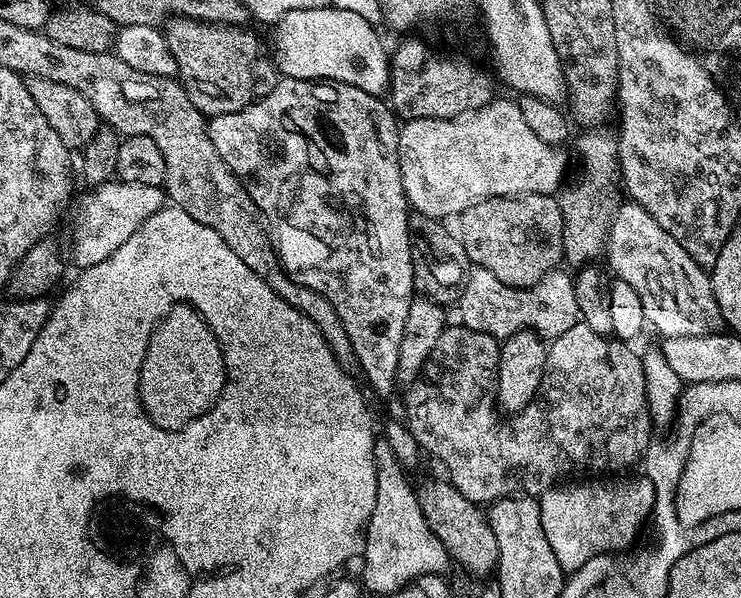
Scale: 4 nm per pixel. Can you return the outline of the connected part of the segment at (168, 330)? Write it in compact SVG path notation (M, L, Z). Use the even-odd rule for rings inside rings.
M181 302L152 331L140 371L140 405L154 426L176 432L214 407L224 389L225 375L216 335L196 309Z

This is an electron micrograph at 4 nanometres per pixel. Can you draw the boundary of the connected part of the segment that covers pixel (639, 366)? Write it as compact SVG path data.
M577 322L574 326L570 326L570 330L566 330L566 334L555 337L548 344L548 357L546 358L546 370L544 377L540 383L540 390L536 399L531 400L528 405L515 413L511 417L509 424L500 424L502 419L501 413L498 411L496 403L496 367L500 361L500 344L497 337L486 334L485 332L475 332L463 326L445 327L443 339L436 347L429 359L424 364L424 369L412 383L407 385L408 393L404 396L404 414L403 419L407 423L410 434L414 436L420 444L421 449L425 453L429 452L432 460L442 462L448 468L447 479L458 490L458 494L462 494L470 502L481 506L491 505L494 500L501 500L504 496L530 496L539 497L541 494L553 487L567 472L580 472L576 474L584 474L589 468L592 474L608 474L611 468L628 468L632 463L639 461L647 450L648 445L654 439L654 425L652 416L648 413L648 399L646 398L646 374L644 373L644 361L639 355L628 352L624 356L624 364L615 364L612 361L612 352L608 349L608 340L598 333L590 330L590 326L583 322Z

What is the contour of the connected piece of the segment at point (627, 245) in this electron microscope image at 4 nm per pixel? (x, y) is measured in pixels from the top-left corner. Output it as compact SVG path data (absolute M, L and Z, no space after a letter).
M621 203L614 213L608 230L607 260L609 266L616 271L615 279L630 282L630 286L634 286L638 298L642 298L645 321L651 327L653 324L661 332L661 337L686 338L721 331L724 319L714 298L711 275L698 262L694 262L694 258L690 258L690 254L686 254L686 250L682 250L682 246L678 246L678 242L674 242L674 238L670 238L670 234L666 234L666 230L662 230L662 226L658 226L658 222L654 222L654 218L650 218L650 214L646 214L640 204Z

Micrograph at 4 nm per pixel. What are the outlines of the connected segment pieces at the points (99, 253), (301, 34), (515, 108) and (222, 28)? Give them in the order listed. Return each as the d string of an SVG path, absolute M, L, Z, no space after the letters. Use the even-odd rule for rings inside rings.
M113 178L106 184L97 184L88 193L81 198L76 204L76 209L72 212L72 256L70 252L70 260L77 264L77 269L96 268L98 262L106 262L106 258L110 258L110 254L114 254L114 250L118 250L118 246L122 246L122 242L126 242L126 238L130 238L130 234L134 234L134 230L138 230L138 226L142 226L142 222L146 222L146 218L150 218L159 208L165 207L166 193L161 186L142 186L142 182L125 182L119 178Z
M335 6L292 10L271 27L270 58L287 79L330 80L380 96L387 91L391 63L376 31L377 27L360 14Z
M494 98L481 107L463 111L462 114L455 115L454 118L450 119L411 118L411 120L403 121L399 125L399 130L398 166L400 167L400 177L402 178L402 190L408 196L408 206L413 213L421 212L424 216L452 216L452 218L456 218L476 201L489 200L495 196L524 196L528 192L551 196L560 192L566 180L564 171L568 168L568 156L563 152L565 149L538 138L538 134L534 134L534 130L530 130L530 125L526 123L526 118L522 117L519 105L514 100L496 100Z
M174 16L162 31L174 54L179 79L190 101L211 118L242 110L253 103L252 65L258 59L256 36L251 27L239 24L207 24L185 16Z

